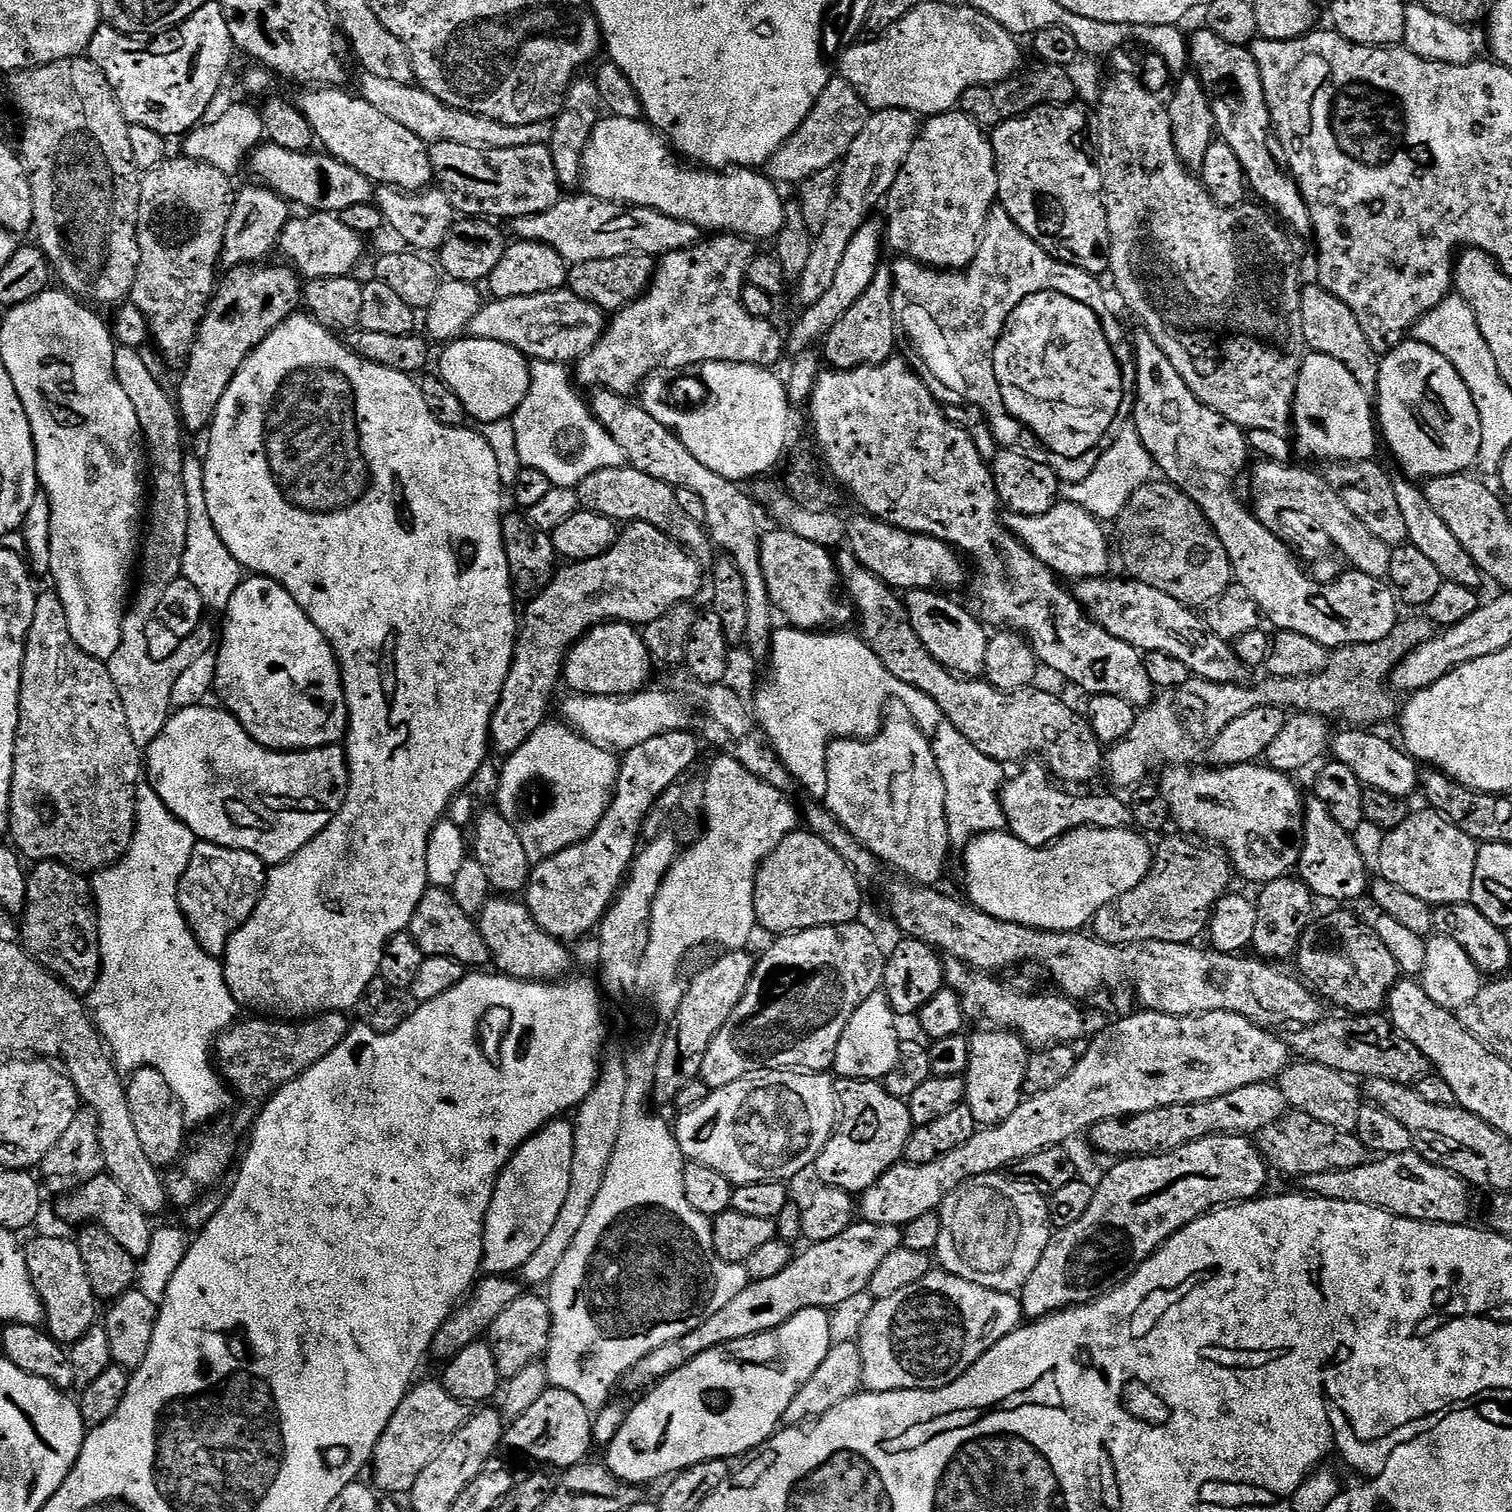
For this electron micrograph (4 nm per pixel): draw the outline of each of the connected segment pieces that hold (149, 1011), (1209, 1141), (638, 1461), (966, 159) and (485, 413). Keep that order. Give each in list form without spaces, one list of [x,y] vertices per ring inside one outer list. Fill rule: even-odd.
[[[141,783],[136,789],[136,829],[130,842],[130,850],[118,863],[112,864],[109,868],[100,869],[90,880],[92,895],[96,897],[96,917],[100,920],[100,976],[96,979],[96,985],[93,986],[90,993],[90,1001],[92,1000],[92,1004],[90,1002],[90,1013],[100,1035],[103,1036],[104,1043],[114,1057],[116,1067],[119,1068],[121,1073],[131,1074],[137,1068],[158,1070],[158,1074],[162,1074],[162,1078],[166,1078],[166,1082],[170,1082],[170,1090],[174,1090],[174,1094],[182,1102],[185,1121],[189,1125],[204,1124],[200,1126],[208,1126],[217,1118],[220,1118],[215,1118],[215,1116],[222,1115],[224,1108],[230,1107],[232,1100],[234,1101],[233,1093],[226,1090],[225,1081],[221,1079],[214,1067],[214,1045],[220,1037],[220,1033],[228,1031],[233,1024],[237,1023],[238,1015],[236,1016],[236,1011],[238,1011],[238,1005],[224,977],[223,963],[217,957],[206,954],[201,950],[200,943],[194,938],[178,902],[180,880],[184,877],[184,871],[190,862],[192,851],[196,849],[197,843],[194,833],[164,805],[162,798],[158,798],[158,794],[152,789],[151,783]]]
[[[1207,1136],[1182,1146],[1177,1152],[1167,1152],[1161,1156],[1134,1156],[1121,1159],[1113,1164],[1116,1165],[1101,1178],[1100,1184],[1095,1185],[1096,1193],[1094,1194],[1094,1202],[1090,1202],[1090,1210],[1086,1210],[1086,1214],[1082,1214],[1082,1218],[1078,1218],[1078,1222],[1074,1222],[1074,1226],[1066,1226],[1053,1231],[1052,1240],[1046,1246],[1038,1266],[1034,1266],[1034,1274],[1030,1274],[1030,1278],[1024,1283],[1024,1287],[1019,1293],[1020,1307],[1025,1317],[1043,1318],[1051,1316],[1053,1312],[1062,1312],[1066,1308],[1081,1308],[1084,1304],[1091,1304],[1093,1300],[1100,1299],[1104,1293],[1112,1291],[1113,1288],[1117,1288],[1119,1284],[1128,1280],[1142,1266],[1142,1262],[1146,1262],[1153,1256],[1175,1232],[1182,1231],[1187,1224],[1194,1222],[1199,1216],[1221,1206],[1235,1206],[1241,1202],[1257,1199],[1265,1191],[1263,1188],[1268,1184],[1268,1172],[1270,1173],[1269,1165],[1260,1155],[1259,1147],[1246,1136]]]
[[[823,1308],[802,1310],[774,1330],[706,1350],[706,1354],[698,1354],[686,1366],[674,1370],[665,1380],[647,1389],[629,1410],[608,1444],[608,1469],[622,1482],[648,1486],[651,1480],[663,1481],[707,1460],[731,1461],[732,1456],[747,1457],[767,1445],[781,1427],[786,1406],[794,1402],[794,1394],[822,1366],[822,1358],[832,1349],[834,1337],[828,1316]]]
[[[953,110],[927,117],[919,136],[886,197],[886,207],[893,212],[886,218],[886,242],[899,255],[941,270],[959,270],[969,266],[976,256],[988,215],[997,203],[999,178],[995,152],[989,133],[965,112]]]
[[[459,338],[451,341],[440,356],[438,376],[447,391],[457,396],[465,413],[481,425],[507,420],[530,390],[529,357],[506,342]]]

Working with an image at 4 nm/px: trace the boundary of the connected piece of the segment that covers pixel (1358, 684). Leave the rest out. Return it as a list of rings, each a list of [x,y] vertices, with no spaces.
[[[1412,614],[1409,620],[1397,619],[1394,630],[1386,634],[1386,638],[1378,638],[1378,642],[1366,642],[1365,644],[1345,644],[1343,648],[1335,649],[1331,653],[1327,664],[1319,672],[1312,673],[1311,676],[1272,676],[1261,682],[1257,688],[1244,688],[1243,683],[1219,684],[1193,678],[1186,681],[1182,686],[1161,691],[1155,697],[1154,702],[1149,704],[1137,715],[1134,722],[1134,730],[1126,734],[1123,740],[1111,745],[1106,756],[1106,776],[1109,776],[1120,788],[1131,789],[1139,786],[1149,779],[1148,767],[1152,764],[1152,759],[1157,756],[1168,766],[1192,766],[1197,763],[1199,756],[1203,757],[1211,748],[1212,743],[1234,722],[1234,718],[1242,718],[1255,708],[1270,707],[1291,710],[1293,713],[1311,712],[1314,716],[1333,718],[1341,716],[1344,720],[1349,720],[1352,726],[1376,726],[1383,720],[1388,720],[1397,715],[1397,697],[1386,687],[1389,683],[1394,669],[1408,654],[1418,650],[1426,642],[1430,642],[1434,635],[1434,625],[1431,620],[1420,614]]]

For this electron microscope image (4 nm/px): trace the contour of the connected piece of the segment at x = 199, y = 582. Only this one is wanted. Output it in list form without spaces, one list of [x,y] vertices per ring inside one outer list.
[[[192,450],[185,451],[182,482],[186,490],[188,525],[186,526],[186,550],[182,554],[180,575],[201,592],[205,605],[217,604],[217,609],[223,610],[227,608],[232,592],[238,590],[242,569],[234,554],[226,550],[226,542],[222,542],[218,530],[214,530],[214,522],[210,522],[210,510],[206,510],[204,457],[199,451],[197,453]]]

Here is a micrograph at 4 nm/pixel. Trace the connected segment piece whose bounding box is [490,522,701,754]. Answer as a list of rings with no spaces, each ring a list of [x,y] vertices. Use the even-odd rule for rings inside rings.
[[[632,522],[625,528],[606,554],[565,563],[542,594],[527,601],[510,674],[492,715],[490,744],[495,751],[497,748],[510,754],[518,750],[534,730],[546,723],[552,691],[562,680],[564,659],[589,630],[609,622],[645,626],[672,607],[695,601],[700,592],[701,568],[696,557],[646,522]]]

